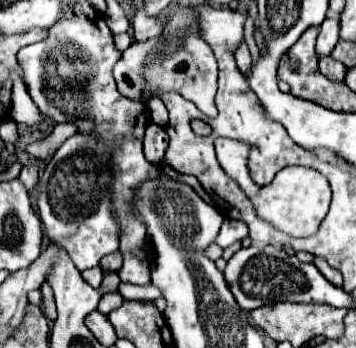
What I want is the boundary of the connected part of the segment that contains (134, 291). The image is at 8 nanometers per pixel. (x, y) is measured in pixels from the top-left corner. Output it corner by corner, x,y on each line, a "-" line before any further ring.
120,283
118,291
124,299
150,299
150,301
154,301
154,299
162,297
162,293
158,291
158,287
154,287
154,283
148,283
148,285

